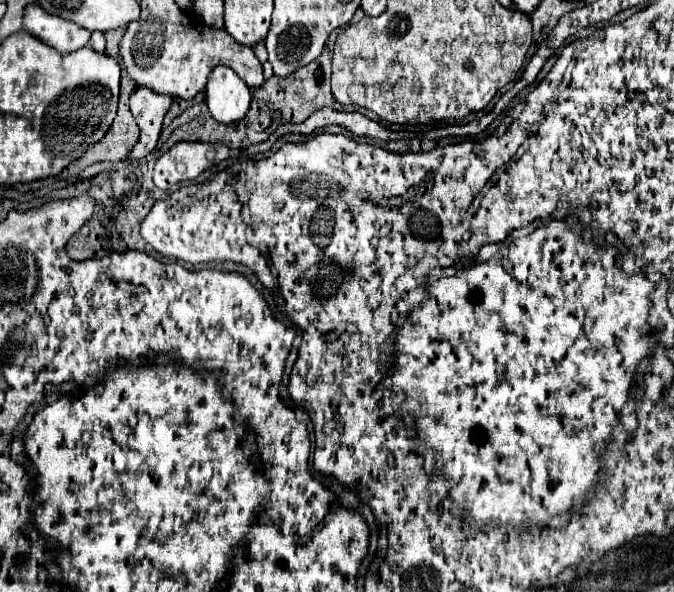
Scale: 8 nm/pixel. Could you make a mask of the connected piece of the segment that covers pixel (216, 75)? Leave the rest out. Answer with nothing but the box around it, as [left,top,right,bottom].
[205,66,251,124]

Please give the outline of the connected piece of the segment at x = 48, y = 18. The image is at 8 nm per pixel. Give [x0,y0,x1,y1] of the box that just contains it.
[23,4,91,52]

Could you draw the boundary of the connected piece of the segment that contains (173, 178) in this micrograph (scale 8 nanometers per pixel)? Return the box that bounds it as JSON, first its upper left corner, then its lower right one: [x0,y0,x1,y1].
[153,142,239,190]

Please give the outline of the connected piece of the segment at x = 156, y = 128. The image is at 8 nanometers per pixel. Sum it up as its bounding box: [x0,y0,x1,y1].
[127,86,173,160]

